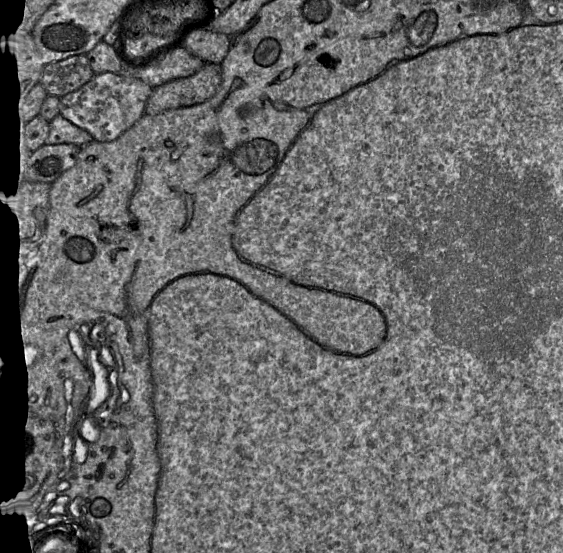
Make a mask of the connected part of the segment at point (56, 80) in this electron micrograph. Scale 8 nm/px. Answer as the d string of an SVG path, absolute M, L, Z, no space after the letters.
M79 54L46 64L42 83L48 94L61 98L81 88L94 75L86 55Z

